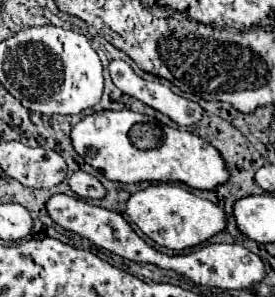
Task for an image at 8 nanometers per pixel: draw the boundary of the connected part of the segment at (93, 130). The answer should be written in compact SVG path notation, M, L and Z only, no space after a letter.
M101 110L85 116L73 126L71 144L89 166L103 172L107 180L121 184L181 182L189 188L211 190L229 178L221 154L209 142L131 110Z

